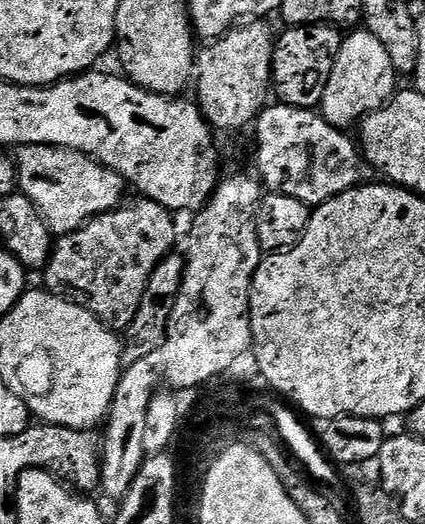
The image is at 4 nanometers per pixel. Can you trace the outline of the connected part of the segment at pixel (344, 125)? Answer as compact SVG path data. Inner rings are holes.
M366 29L352 30L339 47L329 81L325 85L321 104L323 119L340 129L354 128L367 115L386 107L397 91L395 79L397 73L393 69L393 61L389 61L389 53L381 49L381 41L377 41L377 37L373 37L373 33Z

